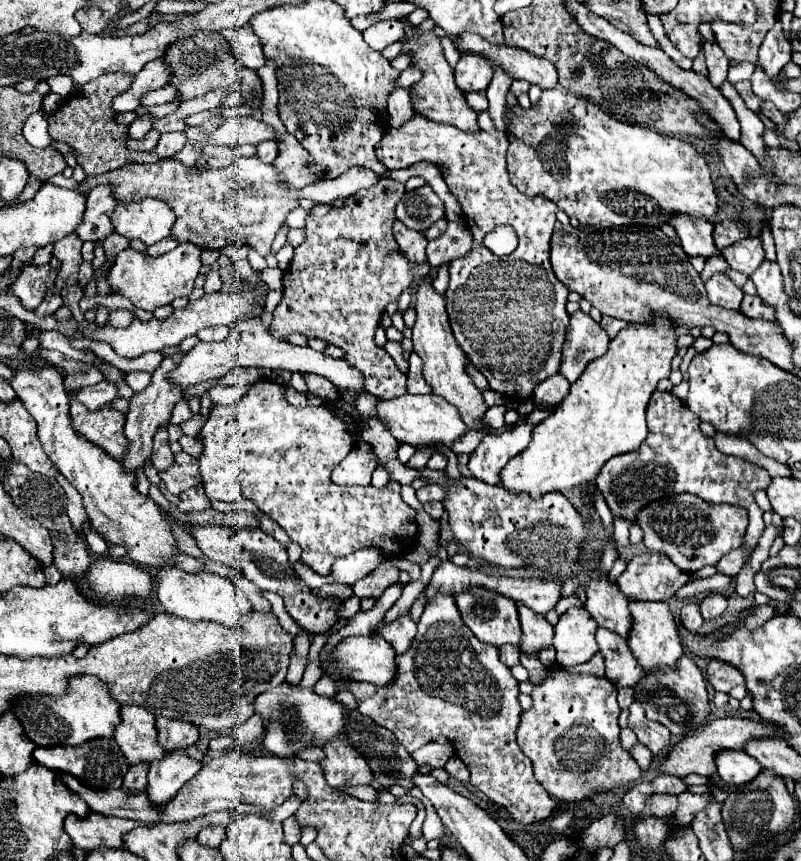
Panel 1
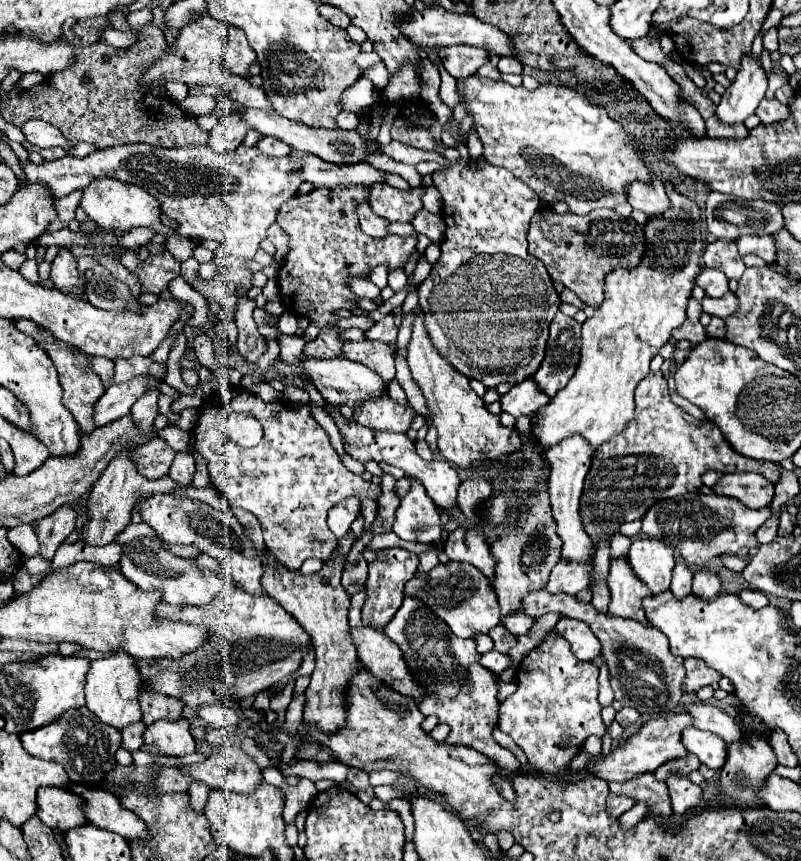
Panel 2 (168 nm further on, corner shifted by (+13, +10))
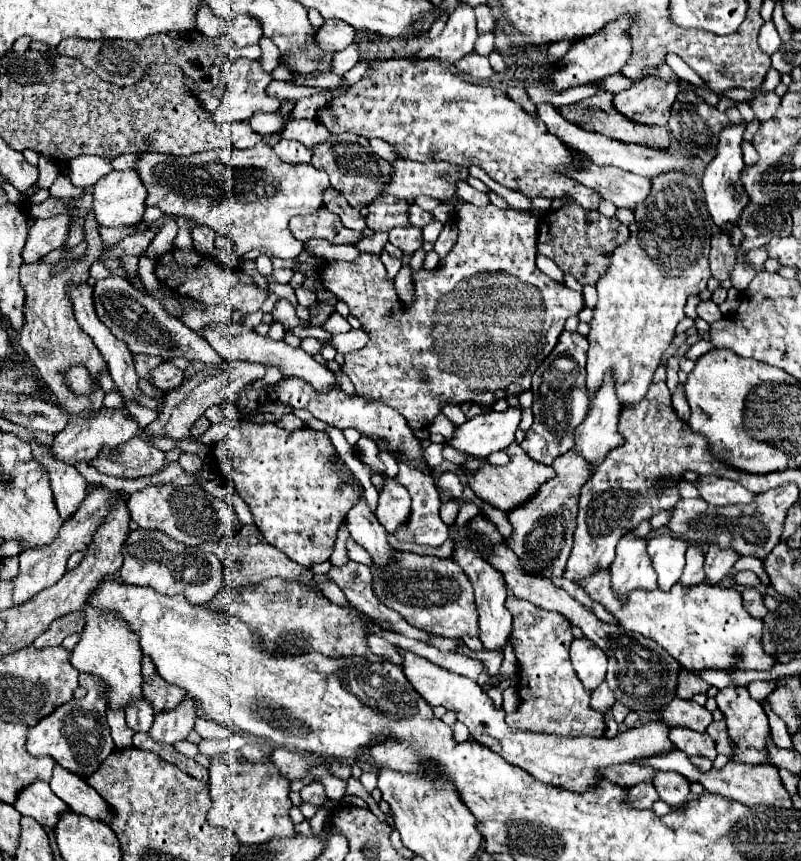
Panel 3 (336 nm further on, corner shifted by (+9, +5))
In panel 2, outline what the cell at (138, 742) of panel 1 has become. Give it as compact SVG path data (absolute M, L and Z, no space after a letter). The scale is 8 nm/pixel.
M114 651L108 657L92 661L90 673L86 673L86 707L98 715L104 723L112 725L114 729L124 729L130 723L142 719L140 703L140 671L134 657L126 655L124 651Z

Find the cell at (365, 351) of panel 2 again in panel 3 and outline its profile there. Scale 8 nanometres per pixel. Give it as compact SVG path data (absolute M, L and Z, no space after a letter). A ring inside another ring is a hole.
M462 202L456 206L456 226L458 226L458 242L454 244L454 248L448 252L446 258L442 258L438 262L438 266L434 270L418 270L412 278L414 278L414 304L410 308L404 308L404 304L400 302L394 286L386 280L386 268L382 264L380 258L374 258L372 254L362 254L356 262L336 262L332 266L324 266L320 272L320 278L324 282L324 288L328 288L330 292L334 292L338 296L338 300L344 300L350 308L350 314L354 314L360 322L362 328L370 334L370 342L358 350L358 352L348 352L344 354L344 366L342 372L352 380L352 384L356 386L356 394L360 394L364 400L370 402L382 402L394 410L398 410L408 426L412 430L420 430L426 428L436 414L440 414L442 402L452 402L452 404L462 404L462 402L470 402L470 404L484 404L484 406L492 406L494 400L498 398L506 398L510 394L520 394L524 390L530 390L530 382L534 376L534 370L544 362L544 358L552 352L552 348L558 342L560 332L564 330L564 322L568 316L576 316L582 308L584 308L584 300L582 294L568 290L566 286L560 286L558 282L554 282L552 278L548 278L546 274L542 274L536 266L536 234L538 234L538 218L530 212L530 210L516 210L516 208L508 208L508 210L500 210L494 204L486 204L486 206L476 206L470 202ZM420 378L426 378L428 384L422 384Z

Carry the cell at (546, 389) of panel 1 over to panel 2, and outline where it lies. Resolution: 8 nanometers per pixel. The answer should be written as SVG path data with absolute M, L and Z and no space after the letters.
M532 379L518 383L510 393L502 395L502 411L514 417L522 417L522 415L532 417L532 413L542 409L542 405L546 403L548 403L546 393L542 393Z

